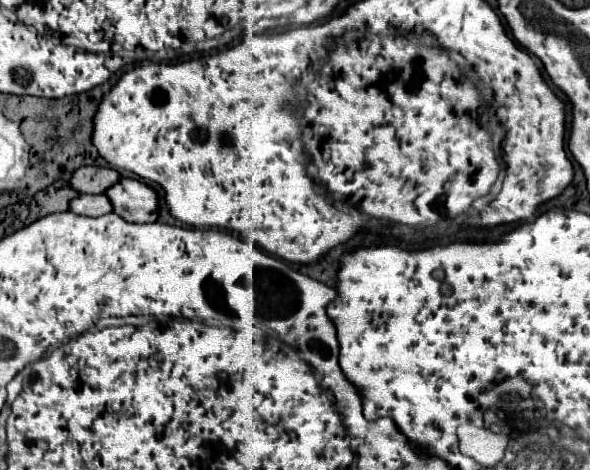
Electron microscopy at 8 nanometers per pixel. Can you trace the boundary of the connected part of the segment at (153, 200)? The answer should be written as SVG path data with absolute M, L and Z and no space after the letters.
M124 179L108 189L108 197L114 205L114 213L130 223L154 223L158 221L158 193L144 181Z

